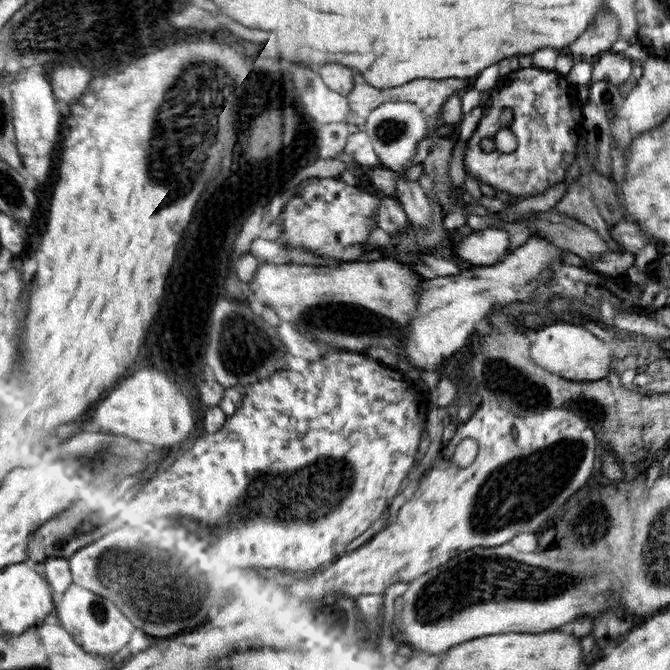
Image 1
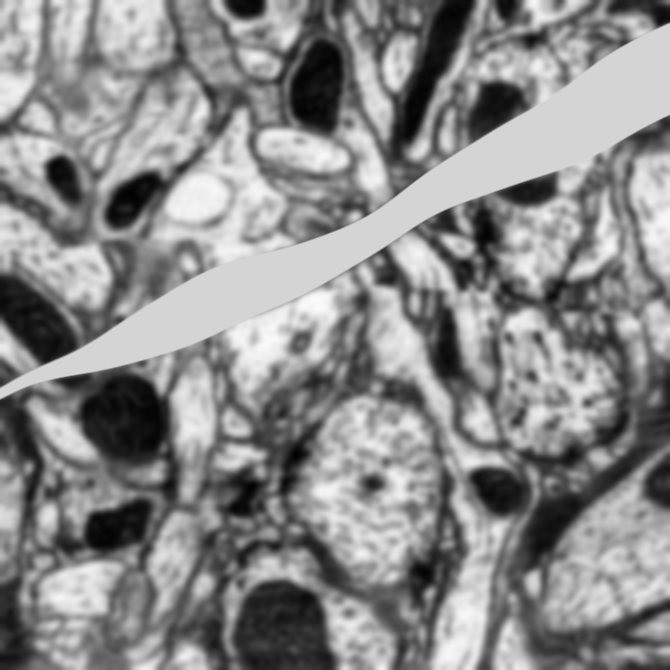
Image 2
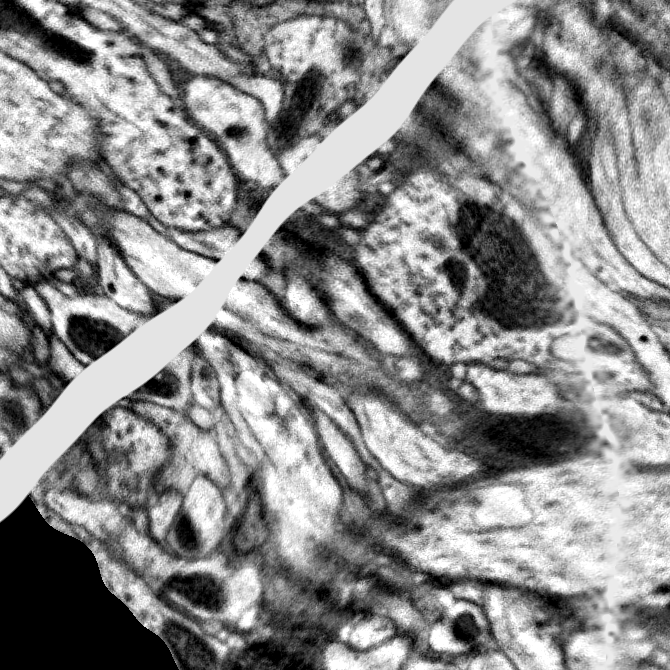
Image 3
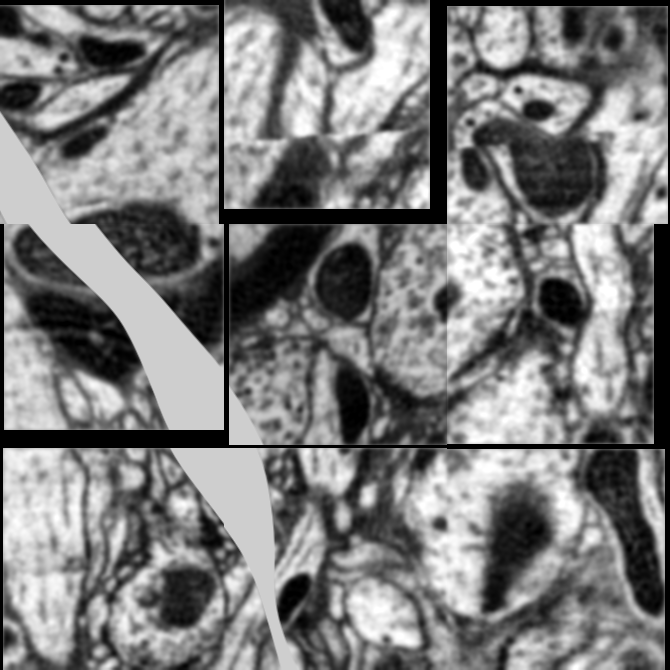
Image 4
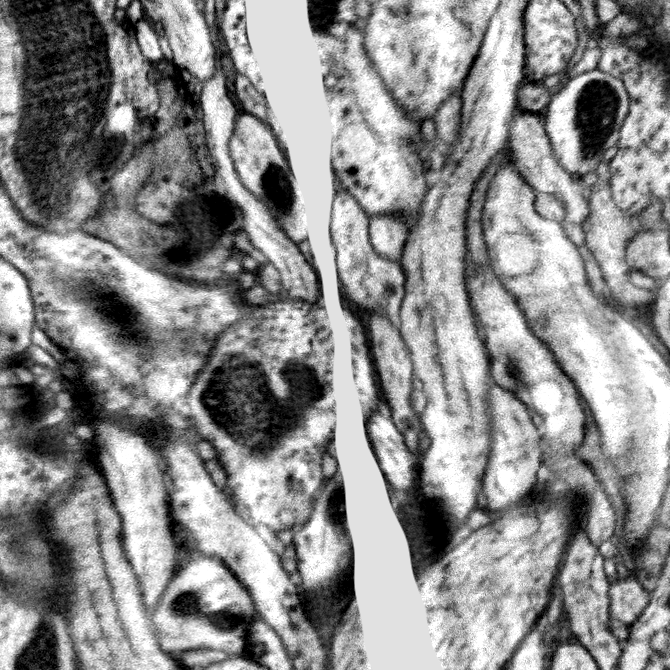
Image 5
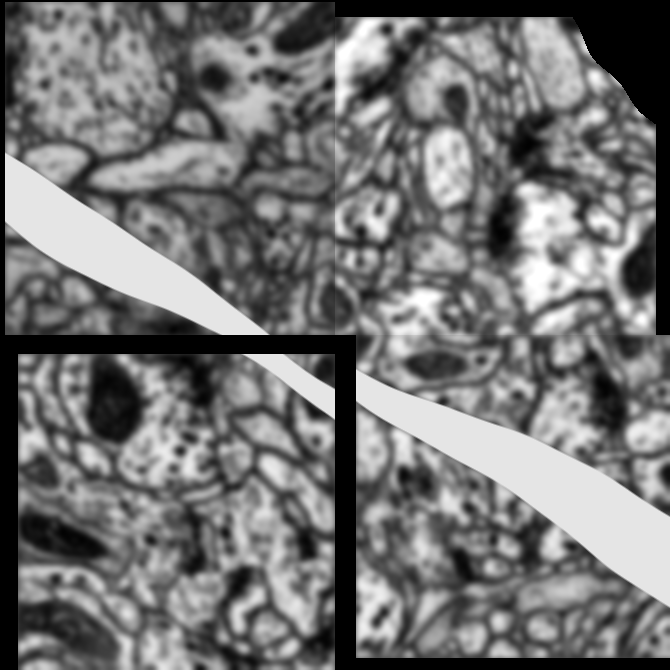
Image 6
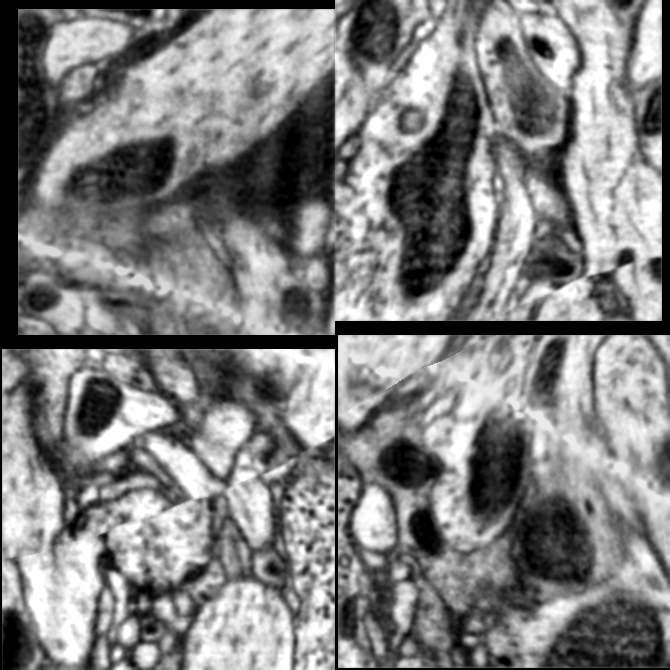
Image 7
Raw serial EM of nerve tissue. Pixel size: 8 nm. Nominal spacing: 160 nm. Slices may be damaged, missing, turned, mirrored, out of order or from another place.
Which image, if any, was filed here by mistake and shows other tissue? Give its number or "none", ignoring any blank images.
6

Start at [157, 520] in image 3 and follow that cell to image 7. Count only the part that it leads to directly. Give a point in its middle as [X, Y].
[35, 330]

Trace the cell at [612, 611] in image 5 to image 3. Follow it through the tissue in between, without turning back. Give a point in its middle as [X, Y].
[490, 669]

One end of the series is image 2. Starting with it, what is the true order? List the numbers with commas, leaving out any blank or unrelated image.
2, 4, 1, 7, 3, 5

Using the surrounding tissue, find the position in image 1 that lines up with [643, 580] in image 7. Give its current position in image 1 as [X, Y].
[614, 589]

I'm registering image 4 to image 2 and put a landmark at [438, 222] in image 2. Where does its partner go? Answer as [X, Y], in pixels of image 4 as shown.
[297, 536]

